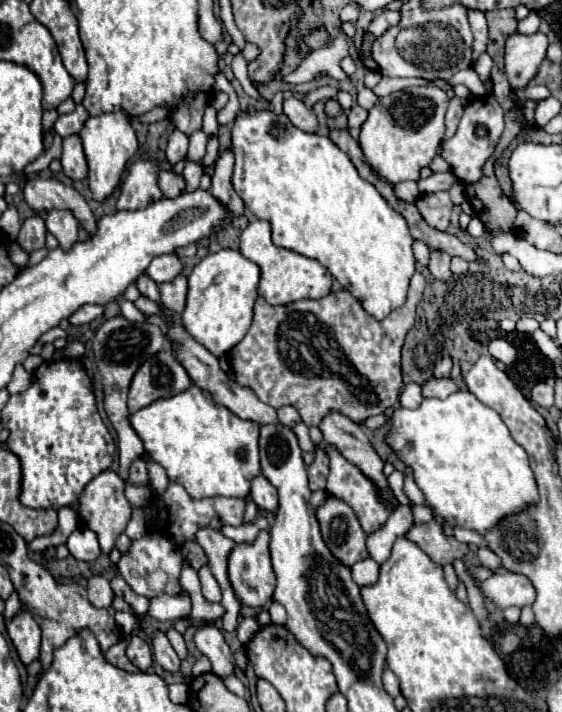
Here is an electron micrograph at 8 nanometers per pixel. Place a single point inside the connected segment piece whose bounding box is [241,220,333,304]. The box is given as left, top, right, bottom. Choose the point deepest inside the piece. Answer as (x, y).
(286, 276)

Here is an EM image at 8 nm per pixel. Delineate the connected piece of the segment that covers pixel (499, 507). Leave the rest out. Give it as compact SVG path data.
M459 390L445 400L427 398L413 410L397 408L391 416L391 432L385 436L385 444L389 444L399 460L413 470L415 484L421 488L425 504L451 526L471 528L483 534L503 516L521 512L539 498L527 452L511 438L501 416L493 408L481 404L471 392Z

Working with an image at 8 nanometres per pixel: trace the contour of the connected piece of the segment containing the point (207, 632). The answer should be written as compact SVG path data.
M205 624L203 628L199 628L195 632L193 640L195 640L195 646L199 648L199 652L211 660L213 674L217 674L217 676L233 674L233 670L235 670L233 654L215 624Z

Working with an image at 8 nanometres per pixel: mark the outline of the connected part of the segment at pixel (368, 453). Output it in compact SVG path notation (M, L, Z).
M331 410L331 414L325 414L325 416L323 416L323 420L321 420L321 424L319 424L319 430L323 432L323 440L325 440L327 444L335 446L351 464L355 464L355 466L375 484L377 494L379 494L379 500L381 500L387 508L395 510L395 508L399 506L399 502L397 502L397 498L393 496L393 492L391 492L391 488L389 488L389 484L387 484L387 476L383 474L383 460L381 460L379 454L373 450L369 438L367 438L365 432L361 430L361 426L355 424L355 422L351 422L347 416L343 416L343 414Z

